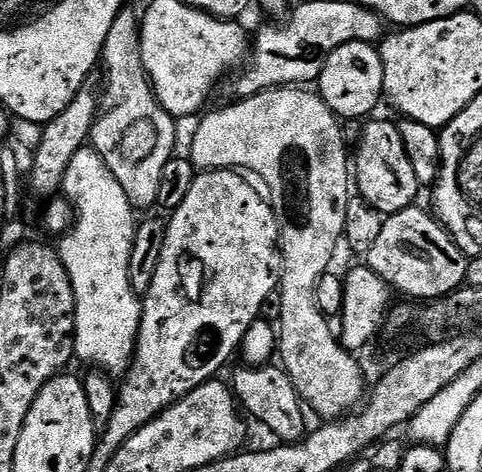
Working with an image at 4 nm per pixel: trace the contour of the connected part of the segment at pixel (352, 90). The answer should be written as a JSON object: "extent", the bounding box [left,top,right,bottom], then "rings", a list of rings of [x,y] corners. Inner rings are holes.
{"extent":[317,43,385,121],"rings":[[[345,43],[345,47],[337,47],[324,61],[319,71],[317,92],[332,113],[340,119],[355,121],[358,117],[367,119],[384,100],[383,84],[385,71],[381,63],[381,55],[375,45],[365,43]],[[371,113],[371,114],[370,114]]]}

